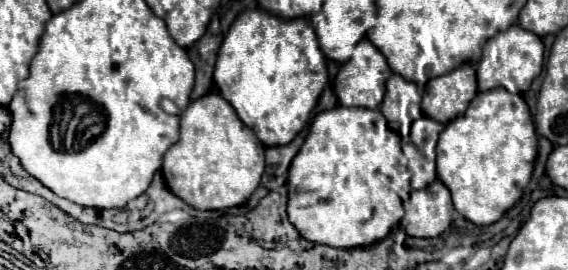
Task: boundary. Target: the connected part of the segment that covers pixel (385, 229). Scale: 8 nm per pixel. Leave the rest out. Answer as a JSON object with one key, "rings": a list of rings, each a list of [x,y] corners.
{"rings":[[[335,106],[319,112],[311,122],[309,136],[289,166],[289,222],[305,240],[333,248],[359,248],[383,240],[403,218],[403,200],[409,198],[412,191],[407,163],[407,158],[401,152],[401,138],[389,130],[385,116],[379,110]]]}

